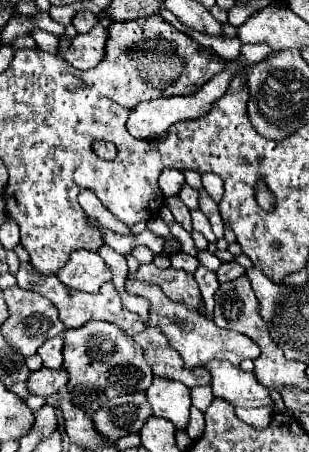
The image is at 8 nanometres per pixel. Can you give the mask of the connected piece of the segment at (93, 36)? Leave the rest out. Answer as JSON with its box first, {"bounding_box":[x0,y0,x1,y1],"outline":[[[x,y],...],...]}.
{"bounding_box":[65,23,107,69],"outline":[[[97,23],[89,33],[77,35],[71,41],[69,51],[65,53],[65,59],[75,69],[93,69],[97,63],[101,63],[105,55],[105,43],[107,43],[107,27],[103,23]]]}

